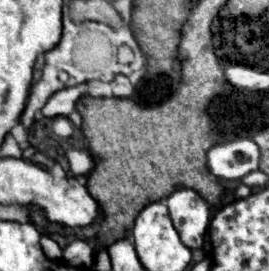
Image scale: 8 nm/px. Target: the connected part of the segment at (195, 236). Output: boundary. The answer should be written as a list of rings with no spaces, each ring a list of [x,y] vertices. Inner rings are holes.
[[[180,188],[166,198],[166,206],[178,236],[182,236],[182,242],[190,250],[202,248],[210,224],[210,210],[206,200],[194,190]]]

